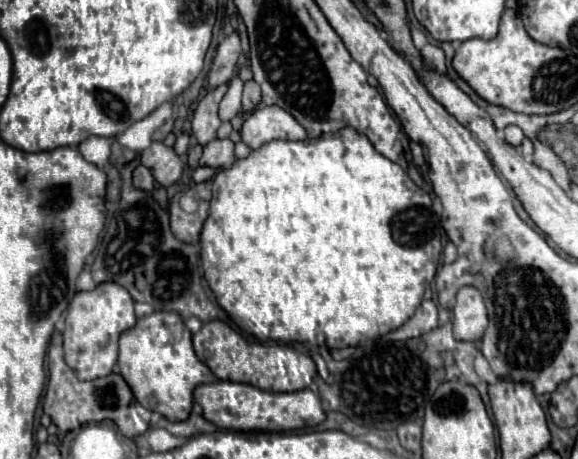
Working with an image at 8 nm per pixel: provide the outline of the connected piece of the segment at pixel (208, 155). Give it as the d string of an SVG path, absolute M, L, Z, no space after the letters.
M213 139L205 145L199 165L209 167L231 167L235 161L233 141L231 139Z

